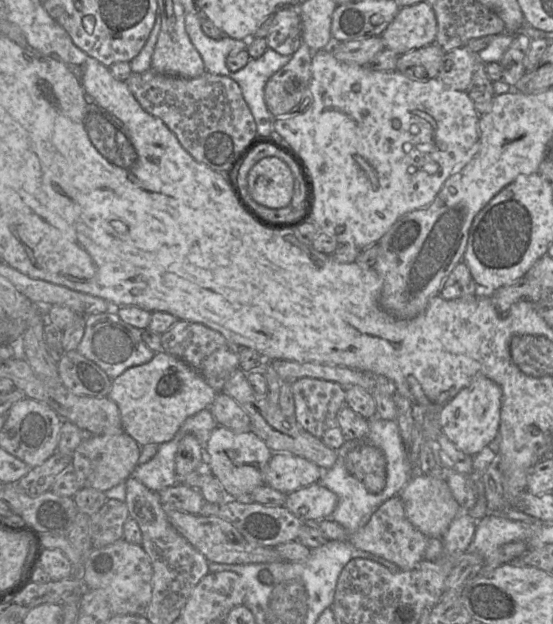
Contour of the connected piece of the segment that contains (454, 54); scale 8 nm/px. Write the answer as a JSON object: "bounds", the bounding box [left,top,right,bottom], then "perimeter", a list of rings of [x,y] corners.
{"bounds":[437,47,478,91],"perimeter":[[[466,47],[455,48],[445,53],[437,78],[448,88],[467,91],[478,61],[478,53]]]}

